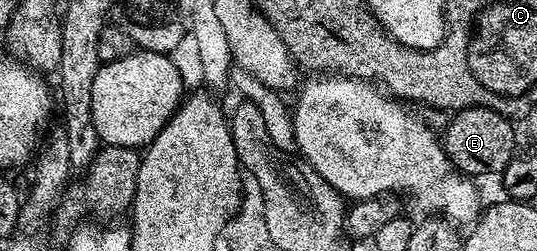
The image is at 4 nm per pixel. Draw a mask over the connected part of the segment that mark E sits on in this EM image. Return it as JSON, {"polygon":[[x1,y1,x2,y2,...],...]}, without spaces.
{"polygon":[[482,105,470,109,459,109,452,114,449,126,443,132,445,153,456,168,466,175,473,173,493,173,499,175,511,163,518,152,517,133,513,130,514,122,510,118,499,115,499,111,491,111]]}

